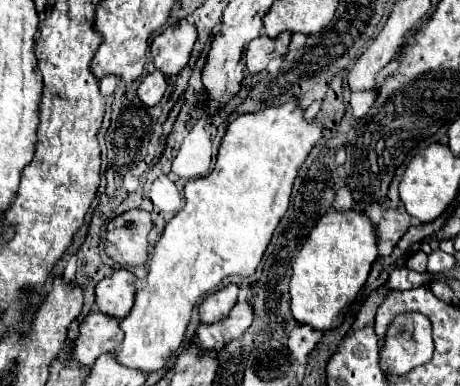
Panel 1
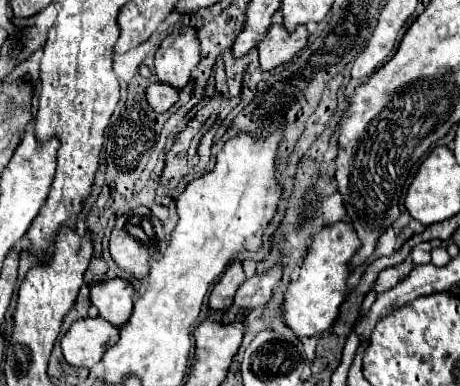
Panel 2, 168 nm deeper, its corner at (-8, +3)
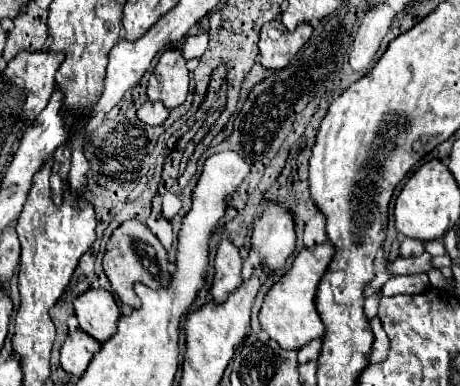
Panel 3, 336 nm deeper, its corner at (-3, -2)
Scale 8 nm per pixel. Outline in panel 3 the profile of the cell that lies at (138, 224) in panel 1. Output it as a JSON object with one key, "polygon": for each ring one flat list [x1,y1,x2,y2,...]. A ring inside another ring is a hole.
{"polygon":[[127,220,117,230,113,230,113,234,107,242,103,268,105,268,105,274,111,282,111,286,113,286,113,292,119,296,121,302,129,304,131,308,139,306,139,298,133,292,135,282,141,280,151,288,163,288,163,286,169,284,167,250,161,246,159,238,139,220]]}

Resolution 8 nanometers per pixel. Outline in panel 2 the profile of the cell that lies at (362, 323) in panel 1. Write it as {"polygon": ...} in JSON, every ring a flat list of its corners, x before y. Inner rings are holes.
{"polygon":[[404,261,404,263,398,263,398,265,392,265,392,267,384,269,384,271,378,275,378,279,376,279,376,283,374,283,374,289,376,289,378,293,392,289,396,283,400,283,402,279,406,279,412,269,414,269,414,263,410,263,410,261]]}

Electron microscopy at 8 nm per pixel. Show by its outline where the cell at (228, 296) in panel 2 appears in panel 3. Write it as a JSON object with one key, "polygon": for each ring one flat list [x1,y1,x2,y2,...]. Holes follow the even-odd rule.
{"polygon":[[223,240,217,248,217,256,215,256,215,278,211,284,211,296,215,302,223,302,227,300,227,296,241,286,241,256,239,250]]}

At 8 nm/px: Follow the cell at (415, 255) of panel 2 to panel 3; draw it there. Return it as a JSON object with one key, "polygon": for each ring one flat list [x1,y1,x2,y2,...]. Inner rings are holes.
{"polygon":[[405,238,405,240,401,242,401,250,399,250,399,252,401,252,403,258,411,258,411,256,419,256,419,254,423,254,425,248,423,248,423,242]]}

